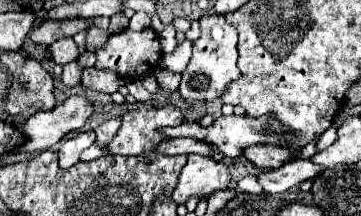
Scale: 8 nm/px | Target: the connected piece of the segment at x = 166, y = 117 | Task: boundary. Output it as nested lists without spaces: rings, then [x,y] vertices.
[[[175,106],[163,108],[141,108],[127,112],[123,116],[123,124],[115,138],[109,142],[109,152],[115,155],[134,156],[153,150],[161,142],[169,138],[159,132],[165,126],[179,126],[183,122],[183,114]]]

